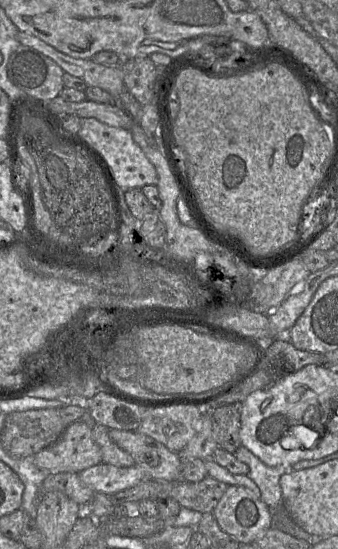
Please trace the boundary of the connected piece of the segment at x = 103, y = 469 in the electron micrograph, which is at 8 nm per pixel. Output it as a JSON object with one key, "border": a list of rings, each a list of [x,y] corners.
{"border":[[[103,462],[79,472],[78,475],[96,493],[107,495],[134,487],[146,479],[145,473],[137,466],[117,467]]]}

